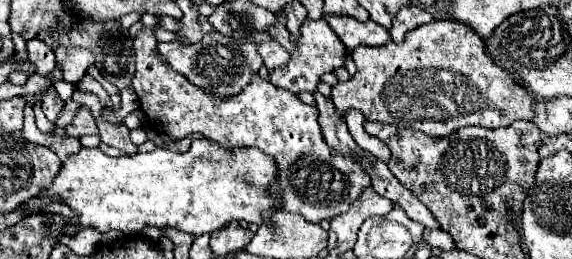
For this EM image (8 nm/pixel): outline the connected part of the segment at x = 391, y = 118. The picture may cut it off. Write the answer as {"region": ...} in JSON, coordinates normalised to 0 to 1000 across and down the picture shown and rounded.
{"region":[[[755,81],[741,104],[727,104],[713,127],[706,166],[682,158],[668,181],[622,181],[615,228],[626,259],[626,282],[608,313],[591,313],[580,336],[580,390],[594,452],[605,452],[608,429],[629,429],[643,467],[664,467],[703,498],[738,506],[752,529],[783,529],[804,490],[839,483],[850,498],[871,498],[895,483],[906,459],[930,459],[937,444],[937,382],[920,351],[899,297],[867,251],[850,205],[846,151],[818,97],[804,81]]]}

